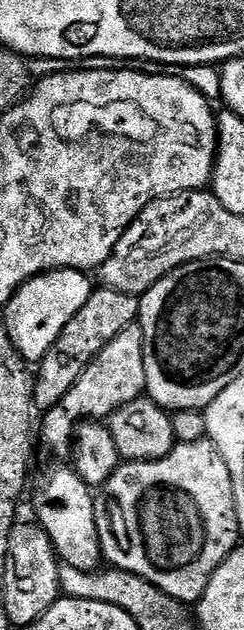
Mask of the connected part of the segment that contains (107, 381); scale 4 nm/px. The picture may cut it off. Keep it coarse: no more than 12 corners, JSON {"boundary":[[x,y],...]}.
{"boundary":[[141,326],[124,328],[40,418],[69,455],[76,427],[146,394]]}

